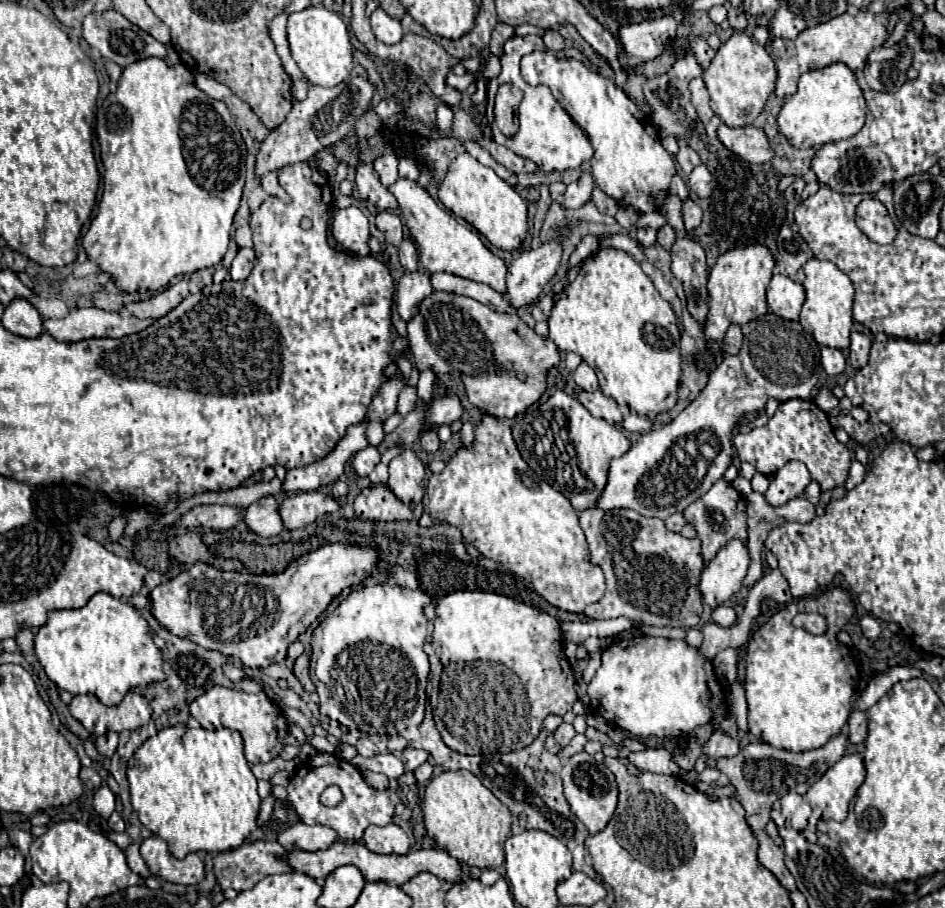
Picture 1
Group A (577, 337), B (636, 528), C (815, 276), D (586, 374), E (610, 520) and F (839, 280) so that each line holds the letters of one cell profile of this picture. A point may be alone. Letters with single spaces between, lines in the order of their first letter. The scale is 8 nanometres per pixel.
A
B E
C F
D

